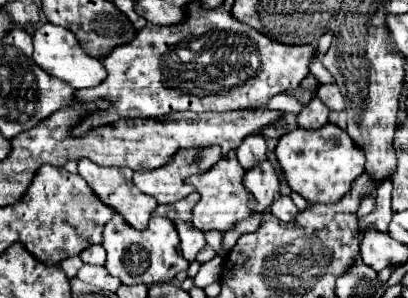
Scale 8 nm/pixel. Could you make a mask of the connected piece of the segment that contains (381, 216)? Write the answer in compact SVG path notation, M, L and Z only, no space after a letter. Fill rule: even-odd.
M386 182L386 184L380 184L378 190L376 190L376 208L374 212L370 212L368 216L360 218L358 224L360 224L360 234L368 228L376 228L380 232L386 232L388 230L388 224L392 220L392 208L390 208L390 192L392 192L392 184Z

